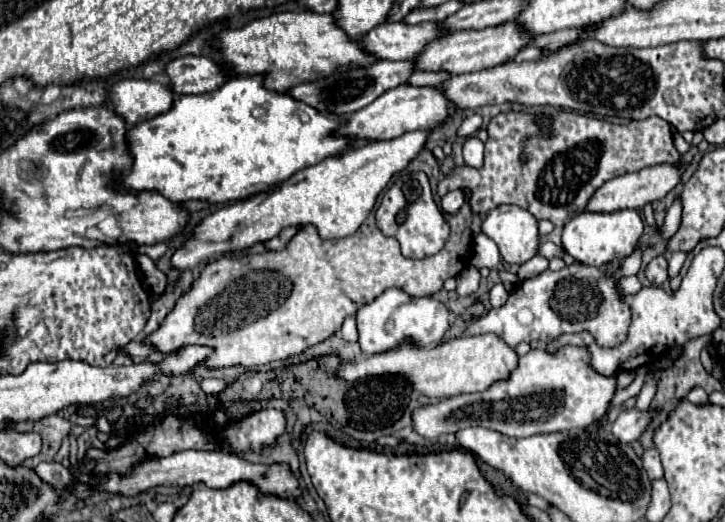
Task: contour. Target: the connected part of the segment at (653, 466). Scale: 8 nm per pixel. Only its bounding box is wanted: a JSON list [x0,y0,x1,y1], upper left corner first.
[643,448,663,480]

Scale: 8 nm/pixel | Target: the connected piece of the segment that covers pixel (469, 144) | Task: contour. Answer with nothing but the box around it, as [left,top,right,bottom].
[463,136,483,168]

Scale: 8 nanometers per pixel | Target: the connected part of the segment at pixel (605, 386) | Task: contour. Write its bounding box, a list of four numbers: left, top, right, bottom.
[413,346,617,438]

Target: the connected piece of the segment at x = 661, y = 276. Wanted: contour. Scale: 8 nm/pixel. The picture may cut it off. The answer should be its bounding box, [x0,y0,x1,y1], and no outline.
[645,256,667,284]

